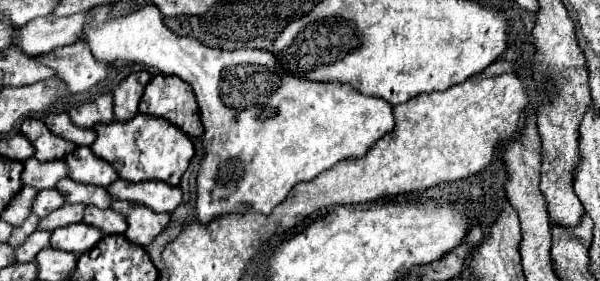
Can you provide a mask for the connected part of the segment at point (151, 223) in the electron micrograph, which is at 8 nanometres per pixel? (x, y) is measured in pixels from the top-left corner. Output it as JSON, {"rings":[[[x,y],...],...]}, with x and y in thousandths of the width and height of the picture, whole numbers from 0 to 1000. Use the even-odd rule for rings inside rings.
{"rings":[[[190,712],[187,740],[210,769],[213,819],[207,840],[233,875],[247,875],[283,797],[283,762],[260,762],[240,726]]]}

